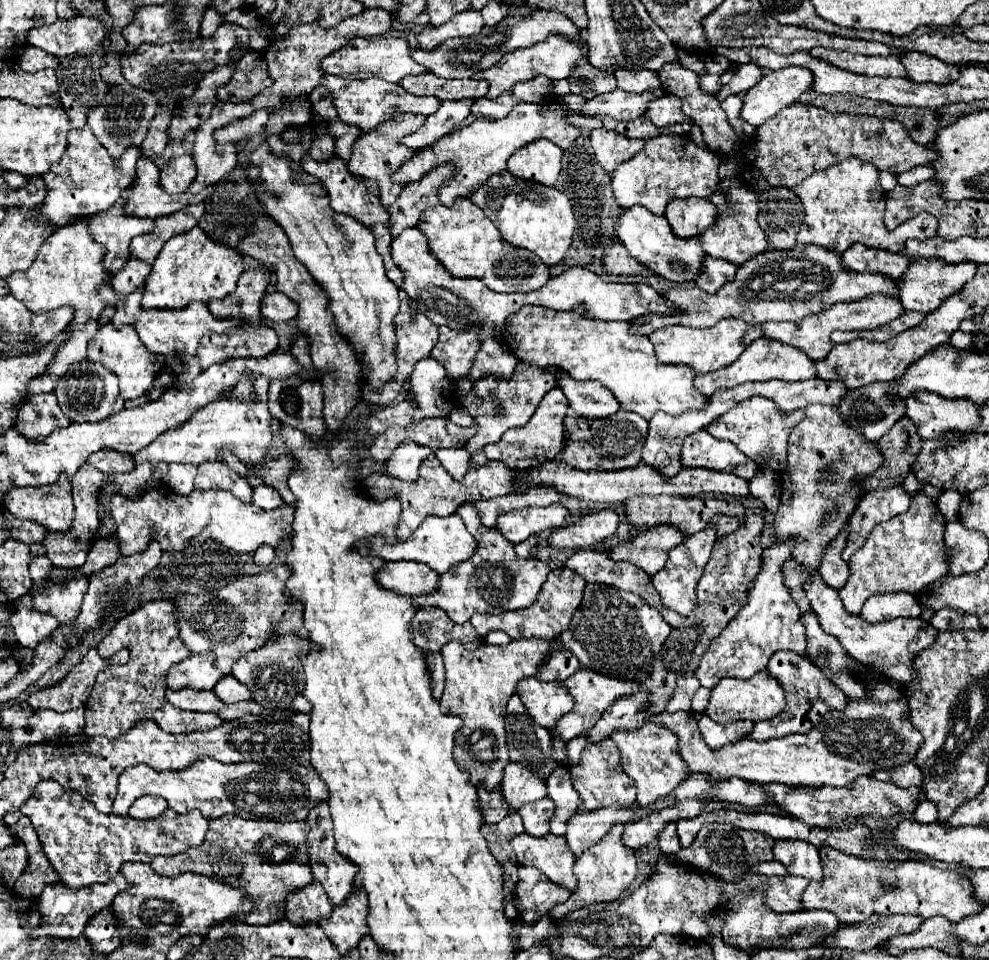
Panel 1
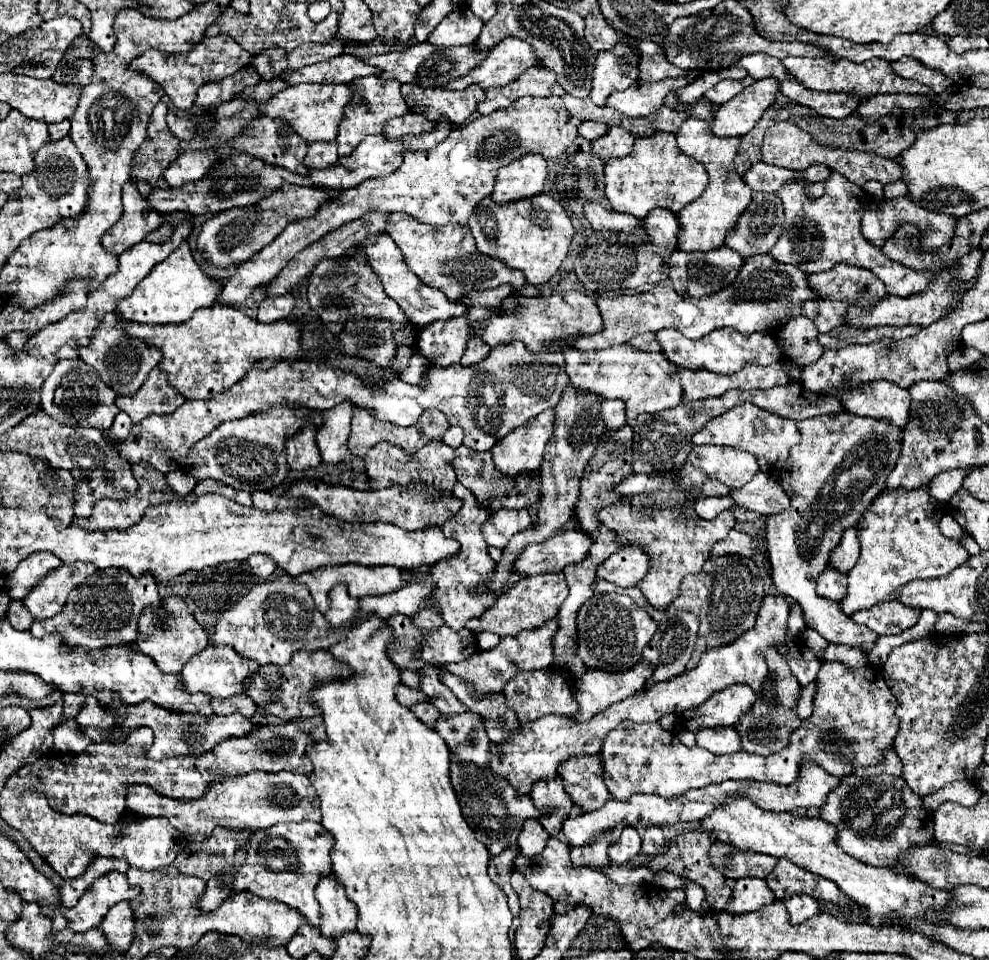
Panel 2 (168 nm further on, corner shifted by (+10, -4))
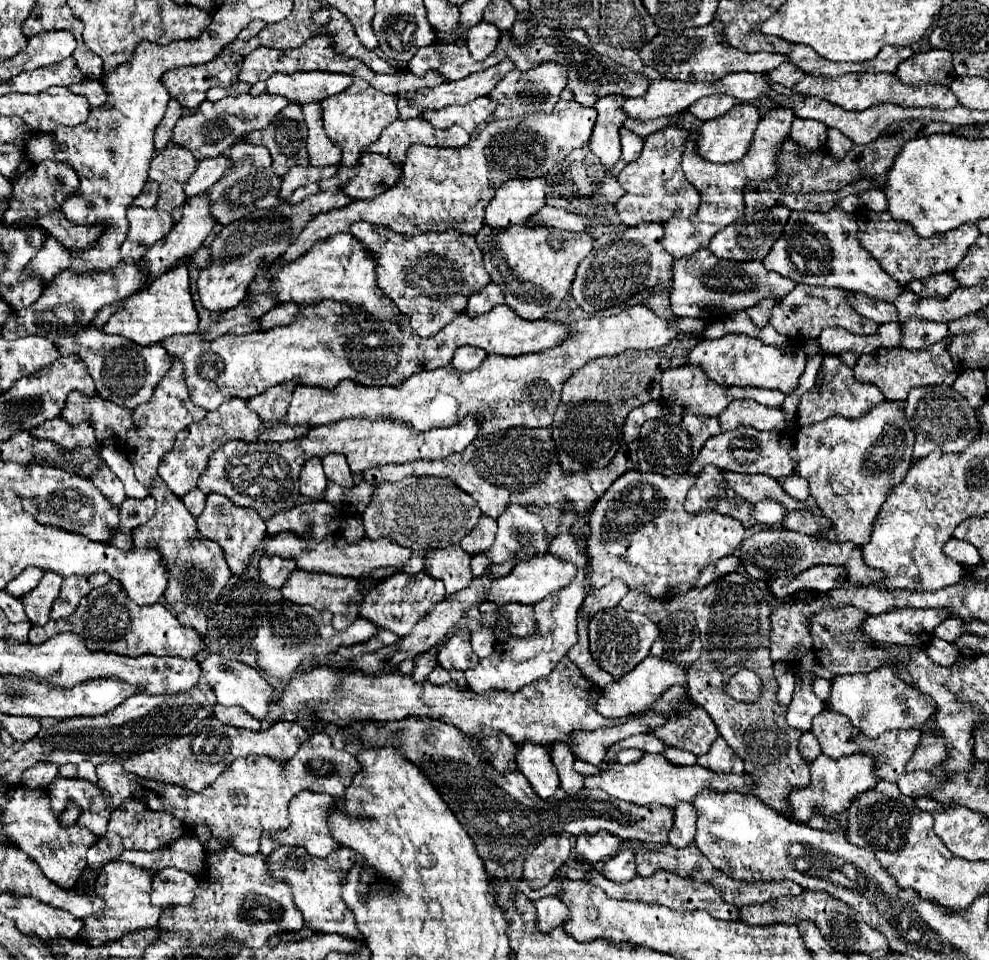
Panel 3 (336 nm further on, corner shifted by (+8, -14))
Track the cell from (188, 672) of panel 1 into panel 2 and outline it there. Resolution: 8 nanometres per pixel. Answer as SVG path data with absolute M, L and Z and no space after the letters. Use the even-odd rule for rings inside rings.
M207 646L201 654L193 656L191 662L187 662L187 678L183 678L183 688L189 694L203 692L211 698L229 698L233 694L243 692L243 680L249 678L251 674L255 674L257 668L259 666L255 662L239 658L239 654L227 646L217 646L217 648Z

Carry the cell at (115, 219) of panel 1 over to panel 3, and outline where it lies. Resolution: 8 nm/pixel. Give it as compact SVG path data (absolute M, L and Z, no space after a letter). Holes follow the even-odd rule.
M135 208L127 210L129 232L121 246L121 258L125 262L139 262L145 252L167 232L173 228L175 220L171 212L163 212L159 208Z

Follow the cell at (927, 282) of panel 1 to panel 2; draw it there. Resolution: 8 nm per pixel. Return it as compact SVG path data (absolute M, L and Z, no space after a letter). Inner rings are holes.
M833 170L833 174L829 174L827 180L823 182L825 184L823 196L811 198L803 190L803 182L807 180L785 182L777 192L785 208L785 222L783 222L781 238L769 252L777 262L801 266L801 270L807 270L807 274L827 272L839 262L869 268L883 280L887 292L899 298L909 298L913 294L925 292L927 286L941 274L941 270L917 272L907 266L901 266L899 262L893 262L891 258L887 258L879 248L873 246L873 242L869 242L861 234L861 218L863 218L861 200L867 198L861 186L857 186L855 182L847 180L843 174Z

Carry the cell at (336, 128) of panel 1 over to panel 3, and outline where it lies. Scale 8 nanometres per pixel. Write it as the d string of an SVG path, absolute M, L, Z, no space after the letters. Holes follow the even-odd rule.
M295 166L291 168L285 176L283 176L283 182L281 182L281 190L279 190L279 196L283 200L287 200L297 188L309 184L309 182L319 182L319 180L329 180L331 176L335 176L337 168L315 168L315 166L307 166L307 168L301 168L301 166Z

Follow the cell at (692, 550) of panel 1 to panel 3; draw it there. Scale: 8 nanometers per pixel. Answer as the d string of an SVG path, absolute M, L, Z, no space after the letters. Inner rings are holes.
M629 470L609 486L609 490L593 506L593 514L589 520L591 536L587 556L591 560L591 592L603 588L613 578L619 578L627 584L629 590L645 592L651 598L663 598L669 586L675 588L675 594L679 594L683 590L693 588L693 582L707 564L713 564L715 560L731 556L735 552L735 548L743 542L745 534L743 526L735 518L721 516L715 512L701 512L699 516L691 516L685 512L683 502L693 484L695 476L691 474L663 476L657 472Z

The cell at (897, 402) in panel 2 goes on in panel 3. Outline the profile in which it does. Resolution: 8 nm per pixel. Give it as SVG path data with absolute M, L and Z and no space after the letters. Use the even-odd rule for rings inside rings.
M825 356L815 386L811 390L807 390L803 394L803 400L797 406L797 424L799 426L811 426L817 422L823 422L835 414L845 416L845 418L859 418L861 414L865 414L867 410L871 410L873 406L881 404L885 400L885 396L879 392L879 388L875 388L873 384L863 384L857 382L853 376L853 370L847 368L837 356Z

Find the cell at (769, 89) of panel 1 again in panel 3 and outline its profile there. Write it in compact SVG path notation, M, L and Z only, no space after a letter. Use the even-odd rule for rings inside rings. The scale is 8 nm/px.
M739 104L735 108L731 108L731 112L705 122L699 132L697 132L697 140L695 140L695 152L707 160L707 162L715 162L715 164L729 164L729 162L737 162L741 160L743 154L747 154L753 132L755 132L755 124L759 122L759 112L755 106L751 104Z

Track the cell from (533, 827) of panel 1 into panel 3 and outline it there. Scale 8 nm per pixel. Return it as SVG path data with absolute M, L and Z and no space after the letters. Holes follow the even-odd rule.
M561 834L547 836L533 854L525 860L523 880L531 886L531 890L539 890L547 886L555 872L569 860L571 856L571 840Z

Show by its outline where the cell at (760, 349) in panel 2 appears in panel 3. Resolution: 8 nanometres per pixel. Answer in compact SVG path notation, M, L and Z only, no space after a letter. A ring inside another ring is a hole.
M727 334L717 340L701 340L689 354L689 364L701 366L707 376L717 384L727 386L757 386L769 390L781 390L783 394L791 394L799 386L799 376L805 370L807 354L803 344L793 344L795 352L779 344L763 344L757 338L745 334Z

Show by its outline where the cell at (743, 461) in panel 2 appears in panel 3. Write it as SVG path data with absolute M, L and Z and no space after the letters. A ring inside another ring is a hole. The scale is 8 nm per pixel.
M723 472L723 476L727 476L729 486L743 500L747 500L751 504L757 504L761 500L775 500L775 502L783 504L785 512L805 510L805 502L799 502L799 500L791 498L775 478L769 478L769 476L743 476L743 474L735 474L735 472Z

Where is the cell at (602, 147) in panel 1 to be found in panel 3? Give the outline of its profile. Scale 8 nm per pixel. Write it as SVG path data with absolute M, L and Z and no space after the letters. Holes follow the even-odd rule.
M621 128L619 130L619 136L621 136L621 146L623 146L623 154L621 154L621 160L623 162L633 162L639 158L641 150L643 150L643 138L639 138L637 134L633 134L631 130L627 128Z

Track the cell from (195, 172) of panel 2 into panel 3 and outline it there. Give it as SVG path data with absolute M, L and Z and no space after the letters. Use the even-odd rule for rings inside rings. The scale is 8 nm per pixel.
M217 156L217 158L209 158L209 160L201 160L195 174L191 176L191 180L187 180L187 184L183 186L187 196L197 196L201 192L207 192L221 176L225 170L229 170L235 162L229 156Z

